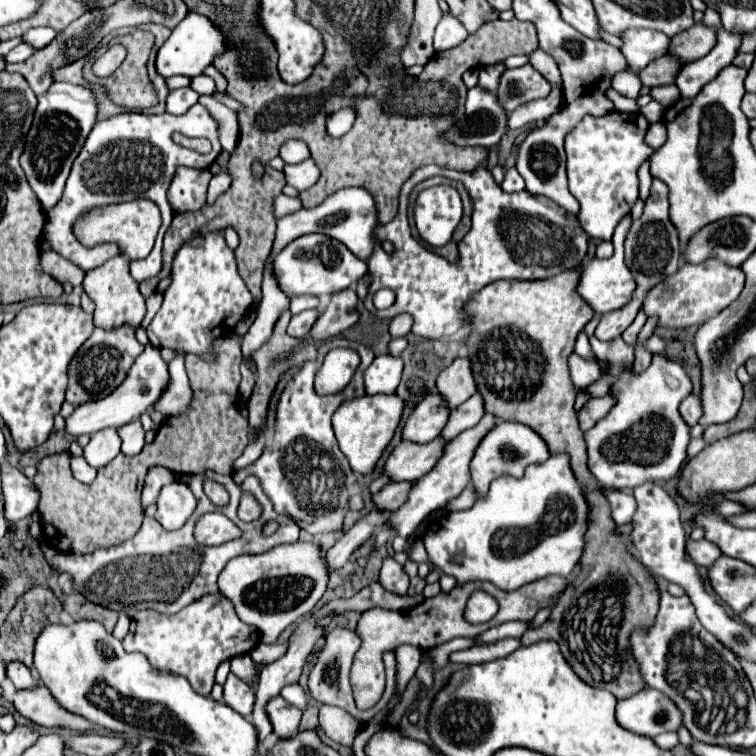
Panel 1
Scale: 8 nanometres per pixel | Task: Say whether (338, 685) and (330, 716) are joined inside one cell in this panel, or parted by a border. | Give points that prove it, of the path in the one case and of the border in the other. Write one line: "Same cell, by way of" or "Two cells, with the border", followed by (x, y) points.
Two cells, with the border (324, 705), (334, 706), (340, 708), (341, 710), (347, 711), (354, 719), (357, 719), (363, 726)

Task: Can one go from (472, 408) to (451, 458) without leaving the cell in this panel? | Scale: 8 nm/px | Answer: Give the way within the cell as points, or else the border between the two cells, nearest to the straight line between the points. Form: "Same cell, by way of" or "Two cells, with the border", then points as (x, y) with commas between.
Two cells, with the border (447, 442), (450, 442), (460, 433), (475, 427), (485, 414)

